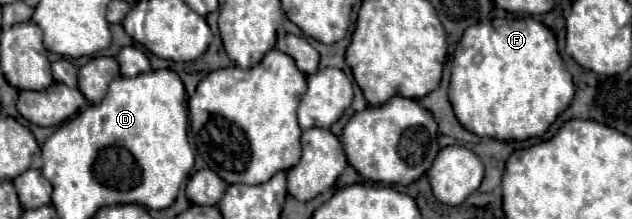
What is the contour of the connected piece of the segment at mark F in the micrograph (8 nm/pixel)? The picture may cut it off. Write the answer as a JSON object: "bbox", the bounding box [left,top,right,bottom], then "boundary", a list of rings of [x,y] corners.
{"bbox":[449,18,573,140],"boundary":[[[495,18],[467,28],[455,48],[449,100],[459,122],[477,136],[527,140],[541,136],[573,100],[573,80],[557,50],[555,34],[535,18]]]}

